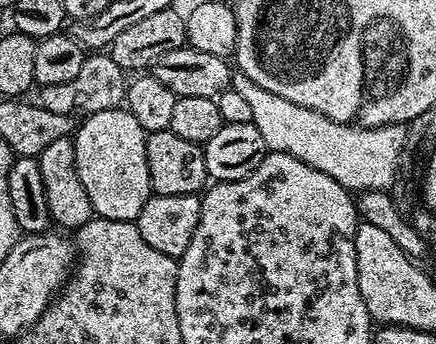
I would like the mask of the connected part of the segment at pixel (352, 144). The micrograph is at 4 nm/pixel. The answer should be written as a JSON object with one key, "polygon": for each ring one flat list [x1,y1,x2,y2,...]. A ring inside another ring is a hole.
{"polygon":[[238,73,232,74,231,86,245,97,253,113,253,125,261,133,268,151,280,151,305,161,305,165,313,165,313,169,321,169,321,173,329,173,333,181,337,181,349,192,386,191,394,188,395,174,399,171,399,158,403,155,403,146,407,143,408,128,401,123,390,123,384,127,360,127,353,123,338,123,313,109,305,109,305,105,293,105,293,101,285,101,285,97,277,97,277,93,269,93,269,89,261,89,249,77]]}

